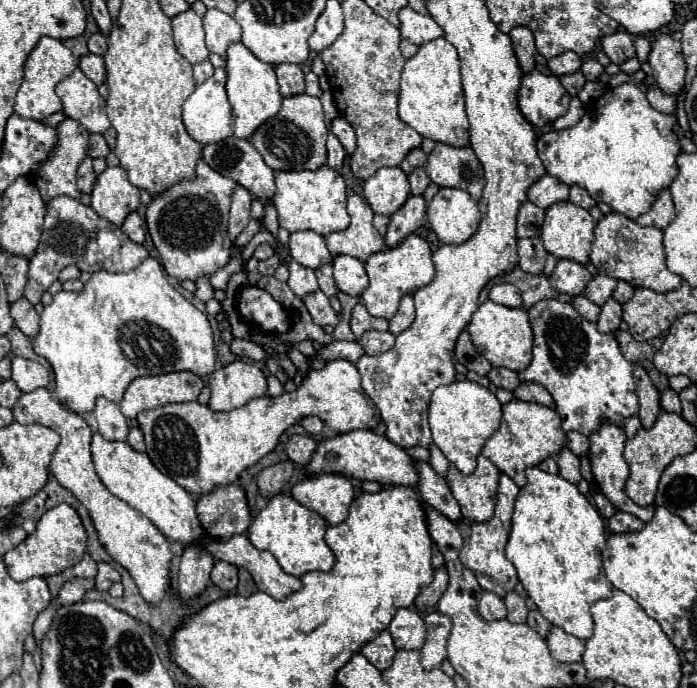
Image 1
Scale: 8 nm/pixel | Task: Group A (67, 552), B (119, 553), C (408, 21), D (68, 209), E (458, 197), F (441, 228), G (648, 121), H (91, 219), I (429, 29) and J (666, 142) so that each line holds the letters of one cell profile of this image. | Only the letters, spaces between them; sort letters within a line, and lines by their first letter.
A
B
C I
D H
E F
G J

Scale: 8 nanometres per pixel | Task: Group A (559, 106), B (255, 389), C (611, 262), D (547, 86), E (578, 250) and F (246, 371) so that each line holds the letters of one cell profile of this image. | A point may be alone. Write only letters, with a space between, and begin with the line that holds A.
A D
B F
C
E

